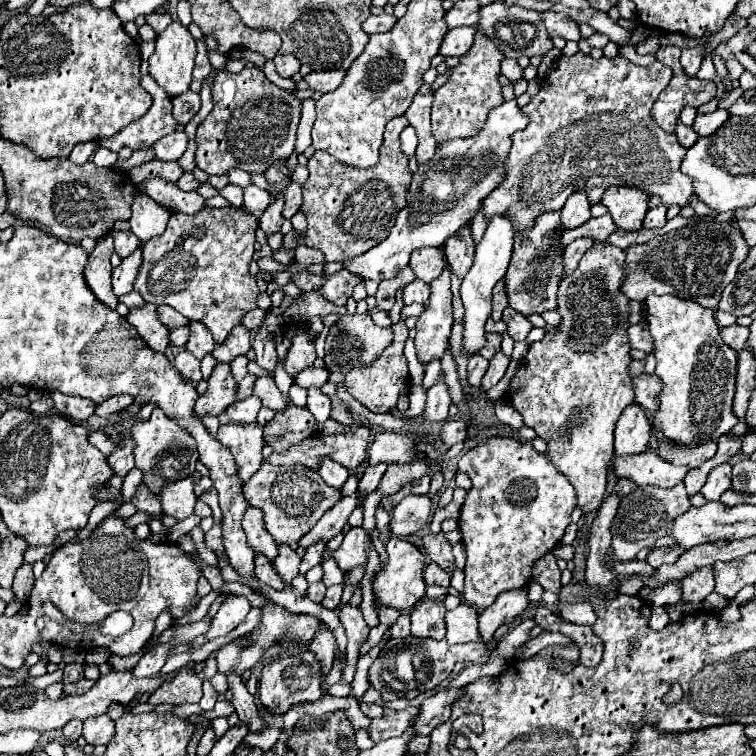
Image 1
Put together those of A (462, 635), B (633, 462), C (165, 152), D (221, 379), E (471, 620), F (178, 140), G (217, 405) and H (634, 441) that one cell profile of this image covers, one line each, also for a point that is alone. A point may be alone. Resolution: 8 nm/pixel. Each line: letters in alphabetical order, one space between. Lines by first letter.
A E
B
C F
D G
H

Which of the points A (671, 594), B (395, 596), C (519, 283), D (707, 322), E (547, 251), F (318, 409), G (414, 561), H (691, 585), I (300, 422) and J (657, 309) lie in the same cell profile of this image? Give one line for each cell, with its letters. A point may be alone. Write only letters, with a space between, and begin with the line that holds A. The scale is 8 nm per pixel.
A
B G
C E
D J
F
H
I

